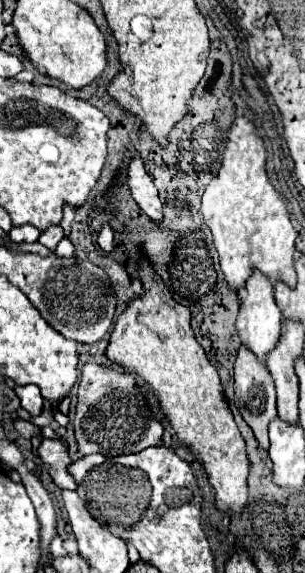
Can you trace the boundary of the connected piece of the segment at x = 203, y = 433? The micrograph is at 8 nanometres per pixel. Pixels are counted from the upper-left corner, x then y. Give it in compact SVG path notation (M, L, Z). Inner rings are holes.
M145 257L139 259L139 279L143 293L129 301L115 321L107 345L107 357L117 361L125 371L145 379L153 391L165 419L175 429L177 439L191 449L203 465L211 487L215 489L215 507L219 511L239 515L249 497L249 457L245 439L229 411L219 373L209 363L203 347L191 331L191 311L179 305L165 283L157 277Z

